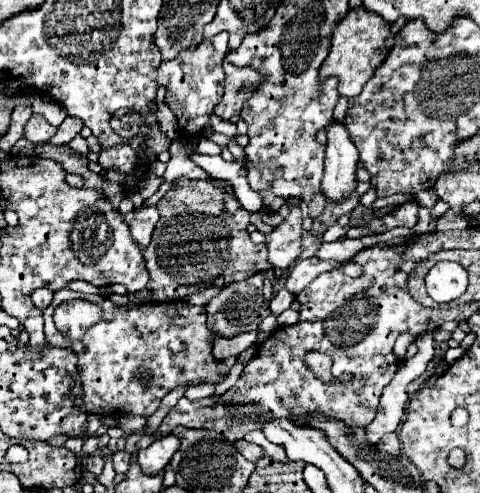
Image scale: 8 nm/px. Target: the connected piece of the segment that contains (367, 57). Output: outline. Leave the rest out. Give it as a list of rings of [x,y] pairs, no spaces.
[[[363,7],[351,9],[335,27],[333,37],[331,37],[331,53],[329,57],[323,61],[321,67],[321,79],[327,79],[331,75],[335,75],[339,79],[339,93],[345,97],[355,97],[361,93],[361,89],[365,87],[365,83],[373,77],[375,69],[381,65],[383,57],[387,55],[387,51],[393,47],[393,33],[389,29],[389,23],[379,17],[373,15],[369,11],[365,11]]]

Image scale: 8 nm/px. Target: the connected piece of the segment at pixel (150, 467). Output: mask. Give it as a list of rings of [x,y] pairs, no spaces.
[[[165,435],[163,439],[155,439],[149,447],[139,449],[137,461],[145,475],[157,475],[179,449],[179,439],[175,435]]]

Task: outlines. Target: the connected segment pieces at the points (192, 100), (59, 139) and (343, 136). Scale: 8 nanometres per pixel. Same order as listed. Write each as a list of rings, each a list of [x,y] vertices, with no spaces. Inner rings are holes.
[[[221,31],[213,39],[203,39],[199,45],[183,49],[175,59],[171,61],[161,61],[157,67],[157,83],[167,87],[165,101],[175,113],[179,127],[187,135],[199,135],[201,129],[207,129],[209,115],[213,113],[213,107],[221,101],[223,95],[223,81],[225,73],[221,67],[221,61],[227,53],[227,31]]]
[[[67,117],[57,128],[56,134],[49,142],[53,145],[67,145],[84,127],[83,122],[76,117]]]
[[[333,121],[327,125],[327,153],[325,153],[325,175],[321,181],[323,193],[327,195],[327,199],[331,201],[343,201],[343,197],[347,197],[357,183],[355,171],[357,171],[357,161],[359,161],[359,153],[355,149],[355,145],[351,143],[351,137],[347,135],[347,129],[343,123]]]

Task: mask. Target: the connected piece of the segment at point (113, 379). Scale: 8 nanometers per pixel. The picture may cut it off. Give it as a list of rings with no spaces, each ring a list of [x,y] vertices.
[[[85,295],[85,299],[103,307],[103,319],[79,343],[71,343],[71,349],[79,355],[83,405],[87,413],[107,411],[149,417],[175,387],[187,381],[217,385],[225,379],[225,365],[213,357],[213,339],[219,335],[207,327],[203,307],[185,301],[129,303],[117,307],[101,295]]]

